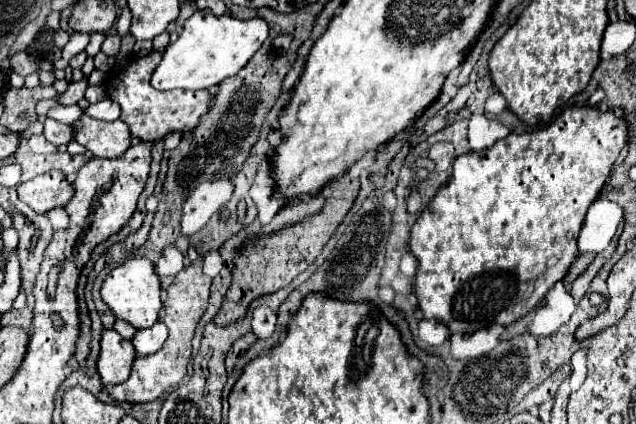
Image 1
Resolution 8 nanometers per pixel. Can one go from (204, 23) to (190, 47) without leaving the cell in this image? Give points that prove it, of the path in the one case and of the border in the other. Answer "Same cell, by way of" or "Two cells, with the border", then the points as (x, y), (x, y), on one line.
Same cell, by way of (198, 35)

